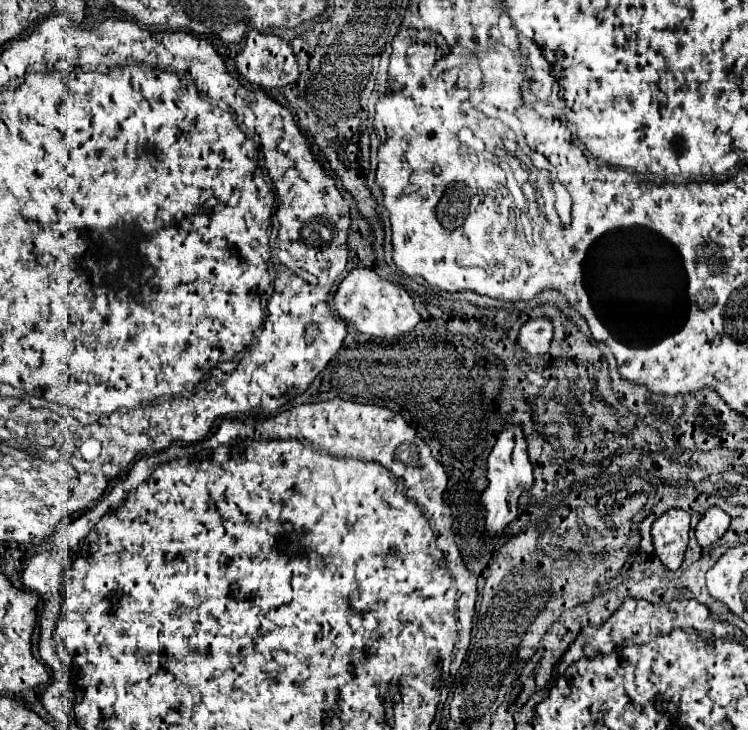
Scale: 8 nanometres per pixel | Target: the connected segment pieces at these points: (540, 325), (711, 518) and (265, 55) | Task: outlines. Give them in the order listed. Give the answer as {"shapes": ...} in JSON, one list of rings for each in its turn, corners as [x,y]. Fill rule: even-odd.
{"shapes":[[[[538,318],[538,320],[526,322],[520,328],[516,346],[530,356],[540,356],[540,354],[548,352],[550,340],[552,340],[552,324],[544,318]]],[[[710,508],[696,526],[696,540],[702,548],[712,546],[720,540],[730,526],[730,516],[720,508]]],[[[256,30],[248,32],[246,46],[236,54],[234,68],[240,76],[244,76],[248,82],[260,86],[260,88],[282,88],[298,78],[298,64],[296,56],[290,48],[290,44],[278,36],[272,34],[260,34]]]]}

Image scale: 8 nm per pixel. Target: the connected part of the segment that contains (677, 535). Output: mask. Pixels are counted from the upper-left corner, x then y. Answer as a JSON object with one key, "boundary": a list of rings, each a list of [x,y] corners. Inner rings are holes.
{"boundary":[[[670,510],[652,524],[654,552],[666,570],[678,570],[688,546],[690,514],[684,510]]]}

